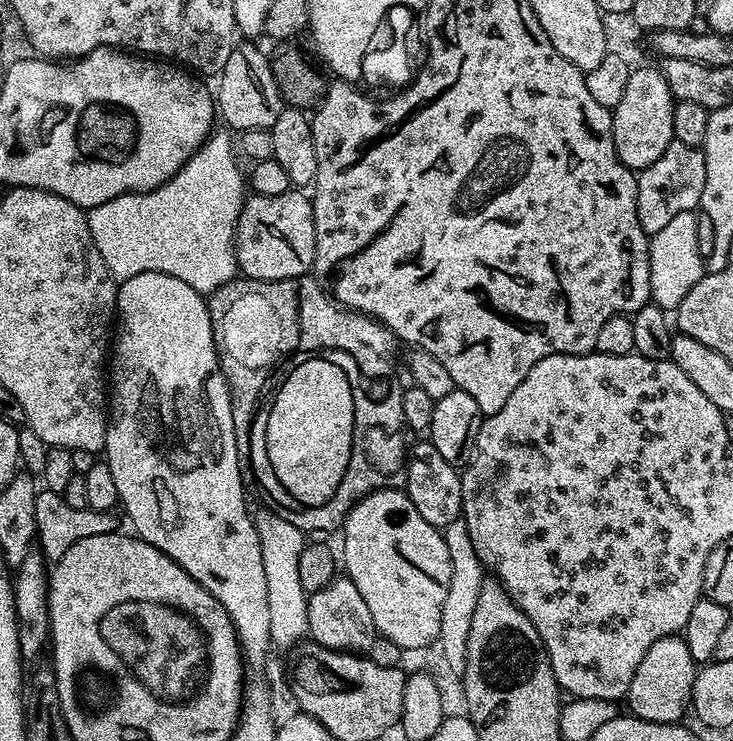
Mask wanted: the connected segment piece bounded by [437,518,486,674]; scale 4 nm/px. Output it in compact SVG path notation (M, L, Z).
M458 519L443 529L444 541L450 553L451 578L447 580L447 594L442 604L442 621L439 627L438 647L453 672L463 673L465 668L466 638L469 636L470 618L473 617L474 607L477 606L478 594L486 578L486 570L477 558L473 542L464 520Z

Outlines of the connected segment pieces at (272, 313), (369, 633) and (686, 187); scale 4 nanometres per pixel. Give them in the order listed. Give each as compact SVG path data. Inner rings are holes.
M237 278L231 280L230 283L225 284L219 292L211 293L207 297L208 309L210 310L210 322L212 323L212 333L214 334L214 346L216 353L220 359L220 372L224 375L224 381L228 383L228 393L230 394L230 414L234 418L234 442L238 446L238 454L246 452L250 456L253 455L254 445L250 438L250 430L252 423L258 411L256 403L260 400L260 391L264 388L264 383L268 380L268 375L272 372L272 367L280 360L280 352L292 354L299 349L299 290L297 288L297 281L295 280L250 280L247 278Z
M337 575L326 586L322 586L322 590L309 595L308 636L315 643L339 652L370 652L374 640L378 637L374 618L370 618L370 610L366 607L362 594L358 594L358 586L354 586L354 582L348 579L347 575Z
M673 139L671 146L651 164L637 175L638 186L638 222L642 222L642 230L649 234L662 230L662 226L670 223L670 218L677 214L691 212L700 208L702 190L706 186L706 158L700 148L692 148Z

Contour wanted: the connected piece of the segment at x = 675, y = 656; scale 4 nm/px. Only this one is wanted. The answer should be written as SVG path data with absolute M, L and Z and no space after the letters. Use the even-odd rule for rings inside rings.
M683 635L658 638L658 642L646 650L642 662L638 662L638 670L634 670L626 697L627 711L633 716L659 724L683 721L684 711L689 711L692 702L692 687L697 671L698 663L687 649Z

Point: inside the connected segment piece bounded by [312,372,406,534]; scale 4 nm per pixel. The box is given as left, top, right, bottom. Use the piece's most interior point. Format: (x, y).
(363, 476)

